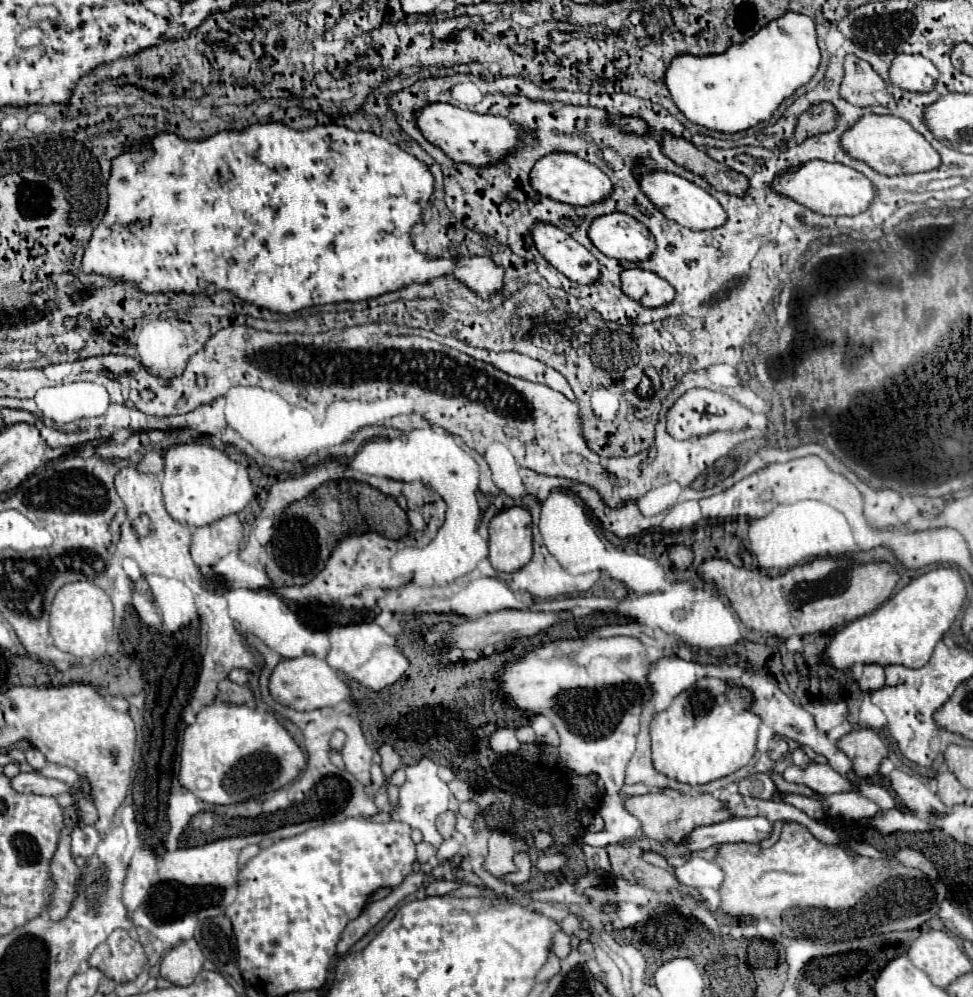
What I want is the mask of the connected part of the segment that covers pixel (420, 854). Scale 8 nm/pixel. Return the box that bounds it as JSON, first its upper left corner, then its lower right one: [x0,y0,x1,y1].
[417,841,437,863]

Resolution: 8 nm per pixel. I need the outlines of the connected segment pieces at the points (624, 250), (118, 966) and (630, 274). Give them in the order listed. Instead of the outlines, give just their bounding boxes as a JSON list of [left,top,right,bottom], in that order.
[[589,211,655,261],[89,931,145,981],[621,267,675,307]]

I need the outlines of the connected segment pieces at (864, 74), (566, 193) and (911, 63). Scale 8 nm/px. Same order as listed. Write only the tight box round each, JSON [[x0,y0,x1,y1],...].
[[841,55,889,105],[531,153,613,205],[889,53,939,91]]

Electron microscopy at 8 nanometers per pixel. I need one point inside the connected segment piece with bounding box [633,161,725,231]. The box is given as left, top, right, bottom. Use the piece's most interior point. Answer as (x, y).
(678, 199)

